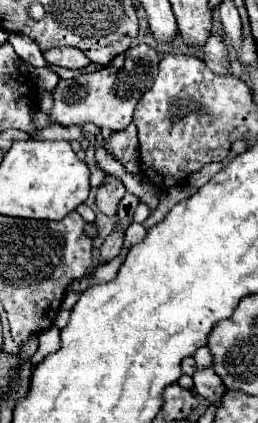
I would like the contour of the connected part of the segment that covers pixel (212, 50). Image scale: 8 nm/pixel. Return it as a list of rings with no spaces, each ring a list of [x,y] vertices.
[[[210,36],[206,46],[204,46],[204,50],[206,50],[206,58],[204,60],[210,66],[210,70],[214,70],[216,74],[228,74],[230,72],[228,66],[226,66],[228,50],[226,50],[226,44],[222,40],[218,40],[216,36]]]

